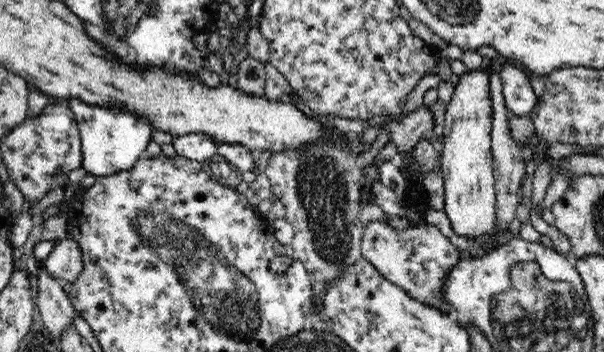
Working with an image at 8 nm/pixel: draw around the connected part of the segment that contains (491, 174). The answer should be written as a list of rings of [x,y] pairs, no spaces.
[[[467,69],[460,75],[459,81],[454,88],[451,100],[446,106],[444,114],[444,147],[441,151],[441,172],[444,180],[444,199],[446,206],[444,212],[450,219],[452,230],[456,235],[472,238],[494,235],[497,232],[497,213],[496,213],[496,192],[495,192],[495,168],[493,154],[491,151],[491,128],[492,103],[489,91],[489,76],[480,71]]]

